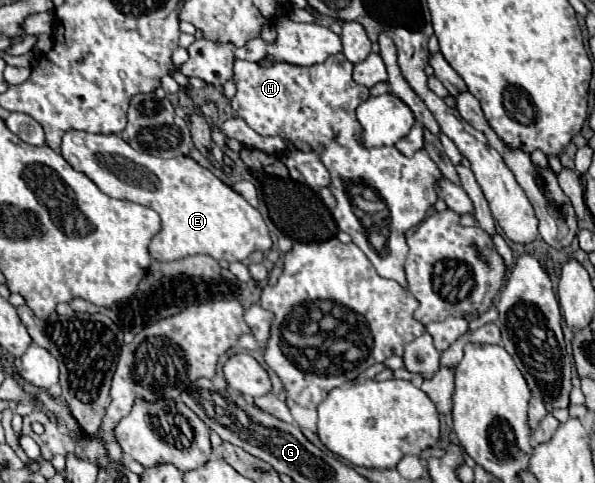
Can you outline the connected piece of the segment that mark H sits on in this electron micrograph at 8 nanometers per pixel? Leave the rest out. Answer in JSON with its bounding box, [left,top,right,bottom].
[231,53,443,287]

